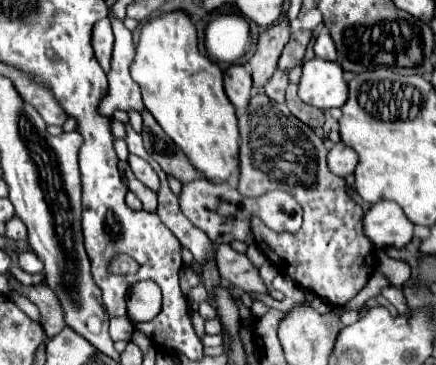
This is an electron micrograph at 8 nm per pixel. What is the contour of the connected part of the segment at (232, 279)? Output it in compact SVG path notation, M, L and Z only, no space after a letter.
M221 244L217 248L215 260L221 280L233 284L243 292L265 292L265 284L259 278L259 270L249 262L245 254L235 252L229 244Z

